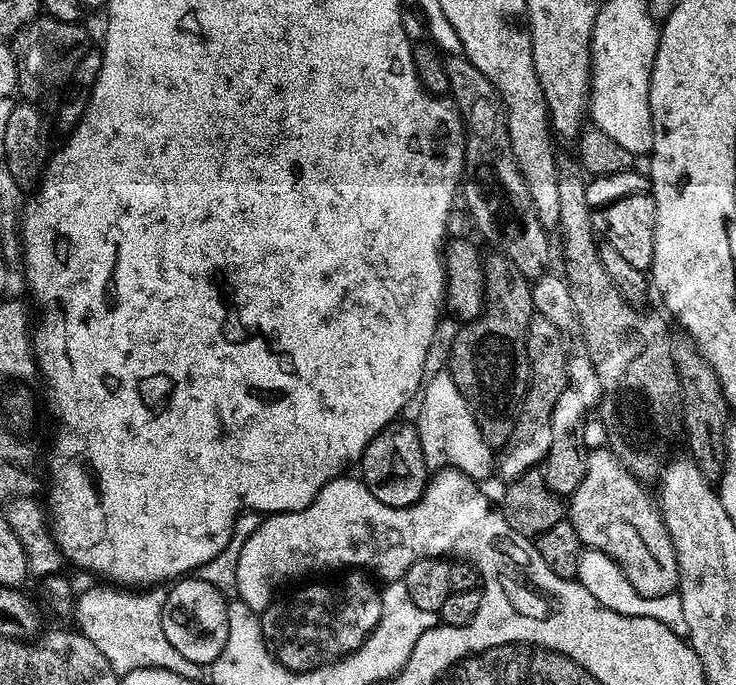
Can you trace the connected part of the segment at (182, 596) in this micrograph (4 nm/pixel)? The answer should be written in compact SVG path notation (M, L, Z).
M180 578L171 585L172 588L163 597L160 606L160 628L166 634L166 642L174 646L178 654L189 664L211 665L213 660L222 654L222 646L226 646L226 634L228 633L228 600L225 593L214 587L210 582L199 578Z

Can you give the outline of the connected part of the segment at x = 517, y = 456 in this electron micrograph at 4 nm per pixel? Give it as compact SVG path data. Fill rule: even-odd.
M533 314L530 318L530 326L526 330L526 354L532 376L528 380L528 389L524 395L524 403L520 410L520 416L516 419L516 429L504 445L498 456L498 476L504 482L511 482L520 477L523 472L543 465L548 458L550 450L550 418L554 414L554 406L562 394L562 390L570 387L568 378L568 366L570 363L570 351L566 345L566 338L550 322L550 318Z

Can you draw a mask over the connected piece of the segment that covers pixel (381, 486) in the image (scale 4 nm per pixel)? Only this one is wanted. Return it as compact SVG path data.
M393 422L389 424L388 427L382 429L372 439L370 446L366 446L366 450L360 453L358 469L360 468L361 473L359 472L359 475L362 477L367 488L382 502L386 502L386 506L408 508L424 495L424 489L430 479L430 466L422 454L422 442L420 441L420 435L418 434L415 423L400 423Z

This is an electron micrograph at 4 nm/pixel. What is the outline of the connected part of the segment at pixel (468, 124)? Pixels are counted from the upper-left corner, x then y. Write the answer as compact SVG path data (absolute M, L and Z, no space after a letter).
M467 58L453 59L448 64L448 92L464 126L462 204L464 200L477 230L512 263L509 265L528 281L535 282L549 271L550 232L538 220L530 190L526 190L526 178L522 178L522 170L518 170L510 146L504 104L486 74Z

